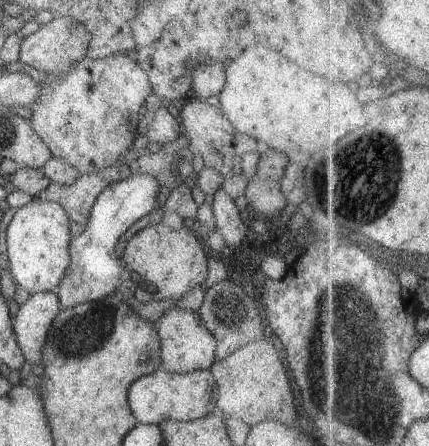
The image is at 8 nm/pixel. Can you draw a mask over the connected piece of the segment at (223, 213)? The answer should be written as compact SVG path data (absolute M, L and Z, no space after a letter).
M219 186L213 193L212 214L215 225L219 229L225 245L230 249L237 247L245 235L246 227L239 218L237 207L233 200Z

